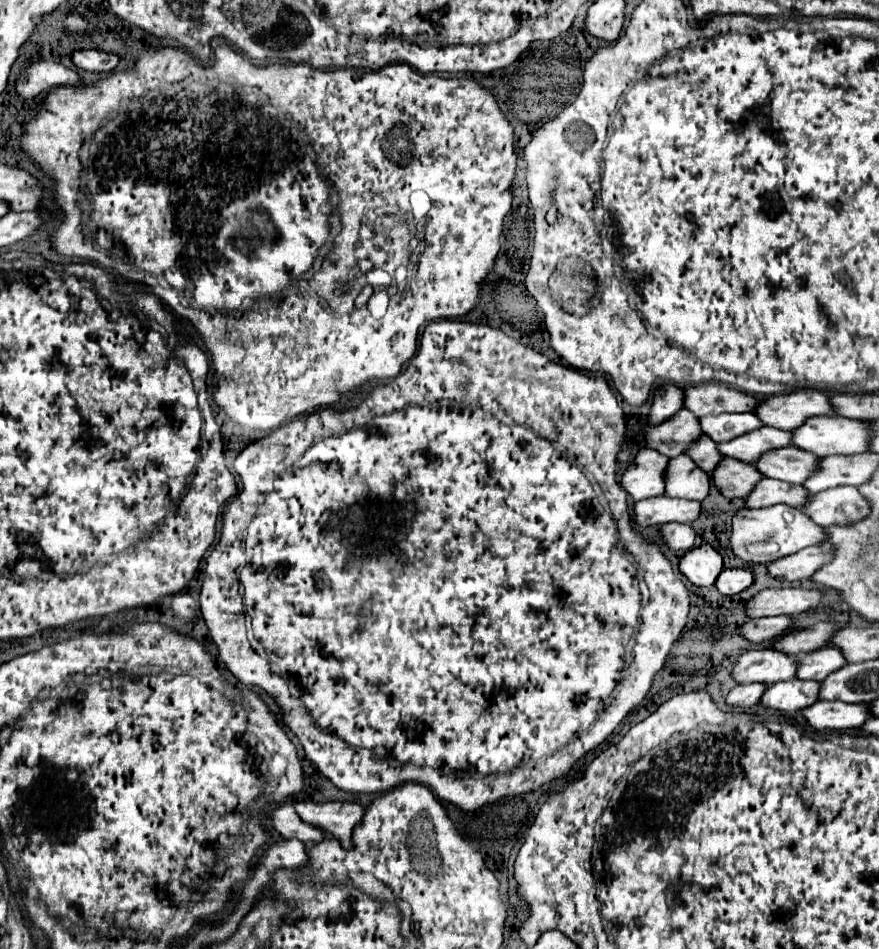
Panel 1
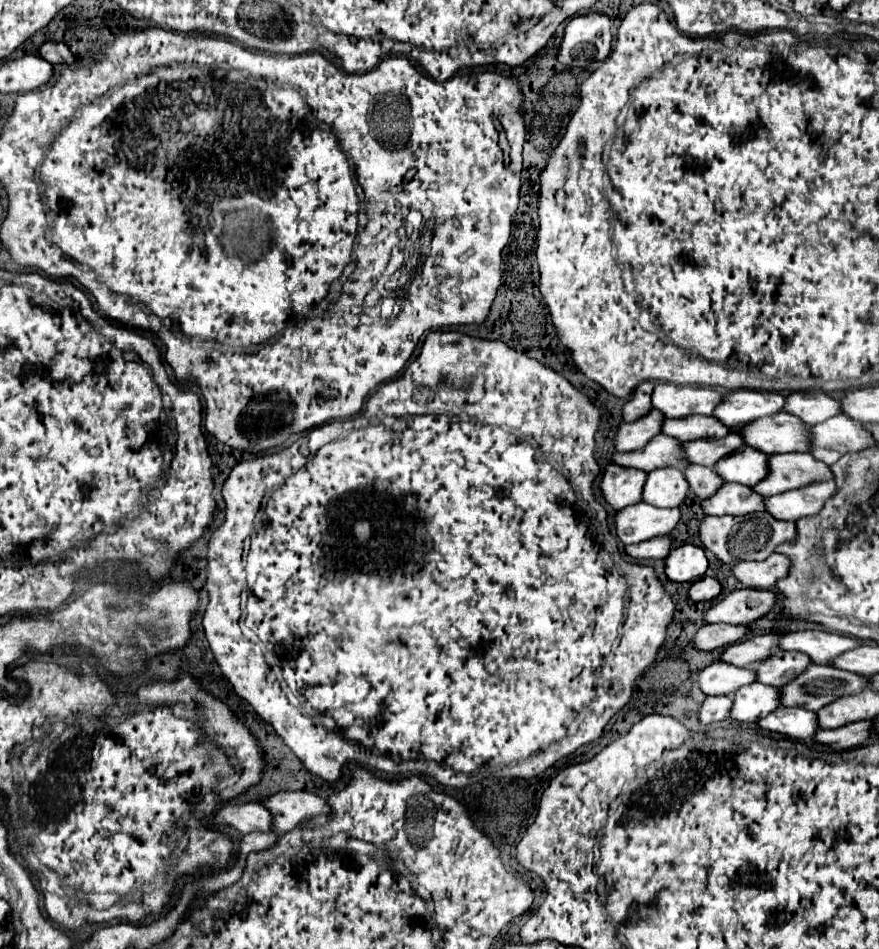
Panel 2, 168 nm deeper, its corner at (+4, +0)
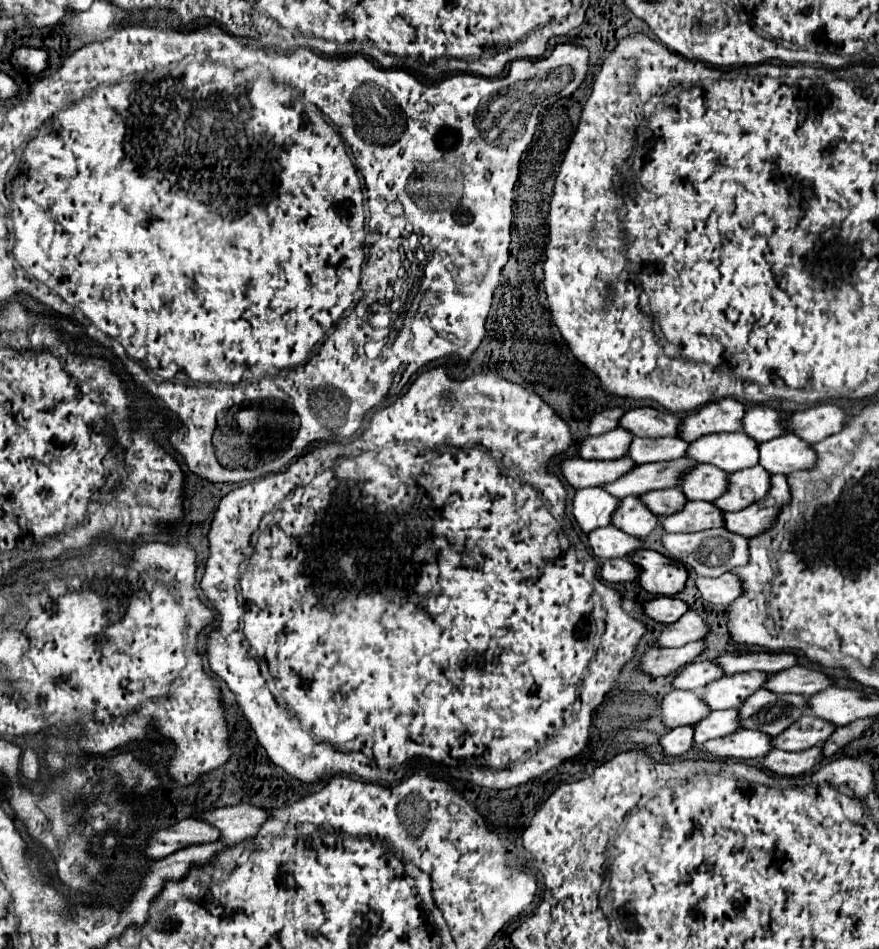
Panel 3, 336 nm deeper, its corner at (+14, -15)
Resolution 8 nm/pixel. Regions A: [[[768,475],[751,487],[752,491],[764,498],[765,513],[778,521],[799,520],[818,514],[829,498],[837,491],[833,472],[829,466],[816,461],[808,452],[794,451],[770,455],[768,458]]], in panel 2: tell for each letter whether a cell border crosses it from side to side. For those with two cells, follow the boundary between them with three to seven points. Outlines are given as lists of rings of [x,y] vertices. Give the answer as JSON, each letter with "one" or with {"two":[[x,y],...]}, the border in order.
{"A":{"two":[[832,480],[810,481],[797,488],[784,490],[764,498]]}}

